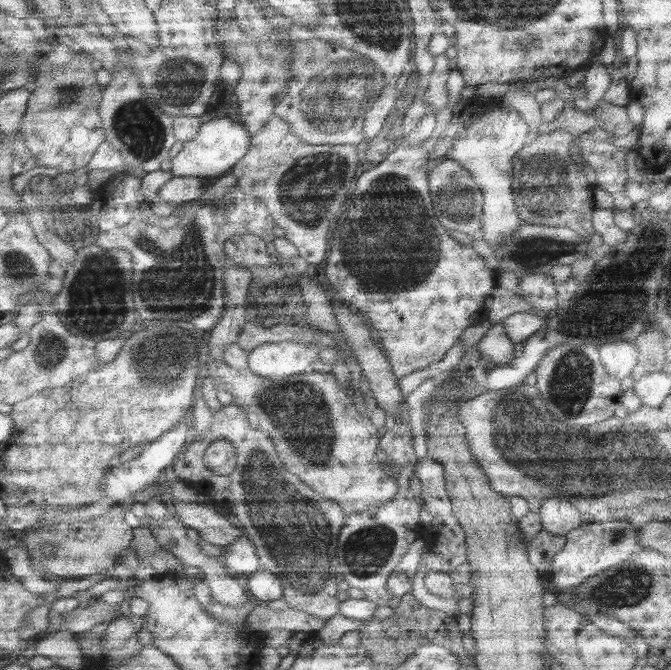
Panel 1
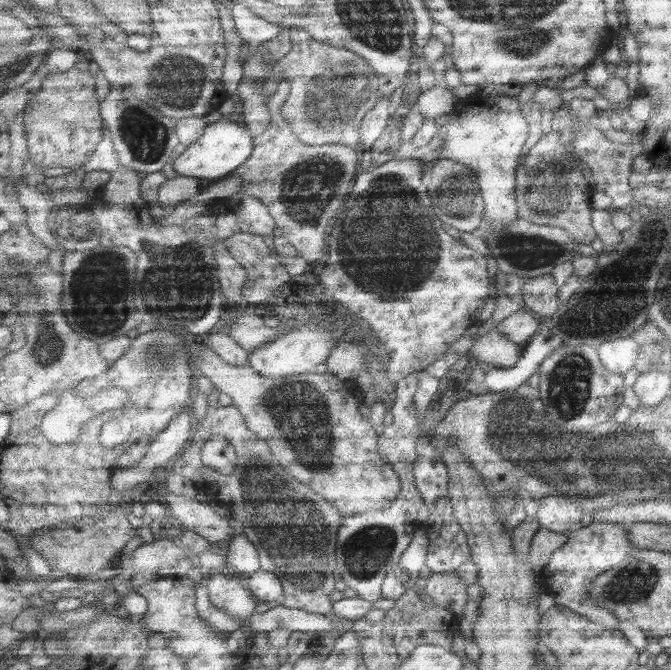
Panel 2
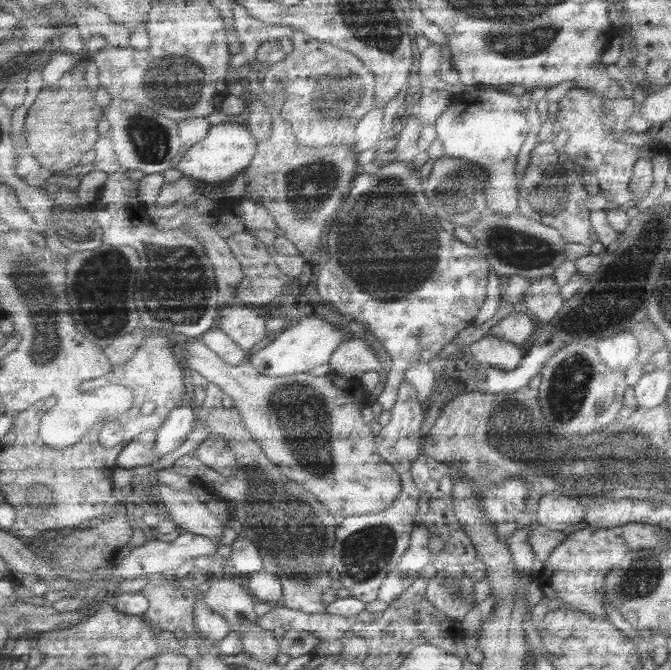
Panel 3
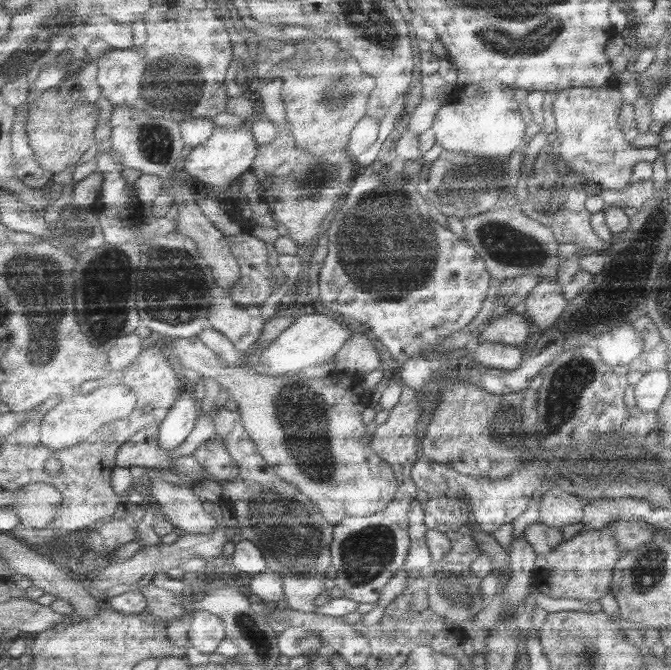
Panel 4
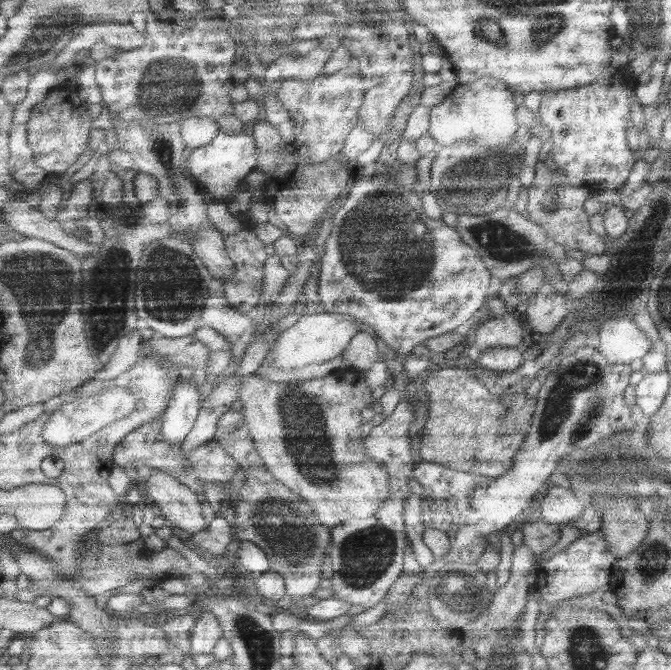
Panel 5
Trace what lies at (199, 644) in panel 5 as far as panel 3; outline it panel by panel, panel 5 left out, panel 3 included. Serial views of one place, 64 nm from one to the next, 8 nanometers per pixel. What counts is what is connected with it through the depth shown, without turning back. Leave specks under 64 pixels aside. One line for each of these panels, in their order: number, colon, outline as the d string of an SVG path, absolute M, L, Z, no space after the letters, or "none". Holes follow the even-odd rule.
3: M199 592L197 602L193 606L193 614L195 614L197 628L201 628L201 636L205 636L209 644L219 644L223 638L229 636L229 632L233 632L231 624L205 604L205 592L203 594Z
4: M205 610L193 612L191 616L191 644L199 654L215 654L217 646L227 638L227 630L225 630L225 620L221 620L215 614L209 614Z

